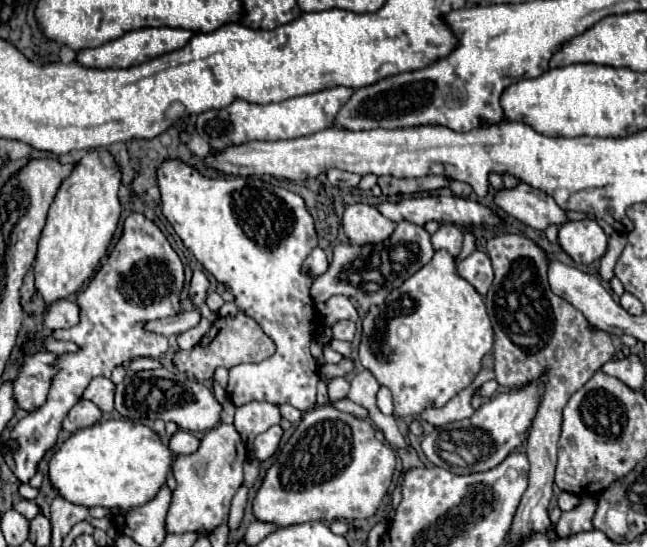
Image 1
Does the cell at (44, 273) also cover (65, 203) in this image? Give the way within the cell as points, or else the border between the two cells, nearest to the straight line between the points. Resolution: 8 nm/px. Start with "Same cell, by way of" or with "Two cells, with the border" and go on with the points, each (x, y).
Same cell, by way of (67, 249)

